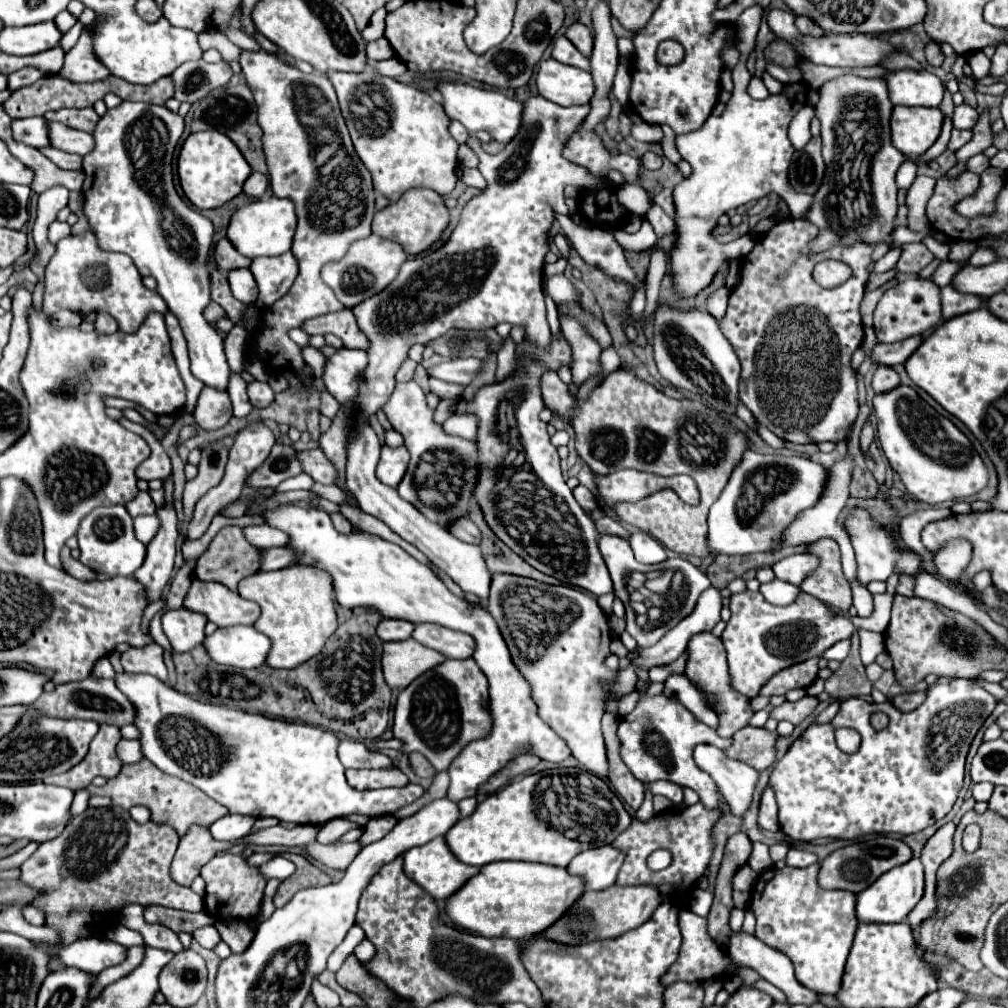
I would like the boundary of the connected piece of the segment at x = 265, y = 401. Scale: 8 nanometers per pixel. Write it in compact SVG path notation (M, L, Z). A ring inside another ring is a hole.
M252 381L248 383L248 397L254 407L268 407L274 401L274 391L270 389L268 383Z

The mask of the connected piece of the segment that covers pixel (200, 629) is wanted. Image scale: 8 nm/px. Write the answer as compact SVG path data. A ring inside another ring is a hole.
M174 609L162 615L162 629L174 653L192 651L204 641L206 617L188 609Z

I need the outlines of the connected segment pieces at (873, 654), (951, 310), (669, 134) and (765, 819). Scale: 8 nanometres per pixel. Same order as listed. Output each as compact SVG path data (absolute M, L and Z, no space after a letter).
M858 629L858 635L860 635L860 655L862 655L864 665L872 663L880 653L886 651L882 633L868 631L868 629Z
M946 285L942 287L942 317L944 319L952 319L956 315L968 313L968 311L976 311L984 305L982 297L976 295L964 295L958 293L954 287Z
M661 125L660 127L662 128L662 131L664 133L664 139L661 142L662 154L666 158L668 158L668 160L670 162L672 162L673 164L676 165L677 163L679 163L682 160L682 157L678 153L675 143L674 143L676 134L667 125Z
M770 785L766 787L761 797L758 822L765 830L770 832L777 832L780 829L778 824L778 807Z

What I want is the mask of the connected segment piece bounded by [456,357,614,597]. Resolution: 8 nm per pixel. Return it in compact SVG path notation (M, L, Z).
M524 357L522 363L524 367L512 379L482 387L472 403L458 403L458 413L476 413L480 417L476 441L482 465L474 495L490 529L526 563L596 597L612 593L612 579L598 551L600 535L566 485L558 451L552 447L547 424L539 418L544 409L540 401L540 377L544 369Z

